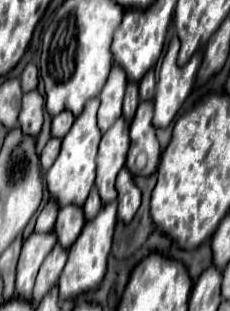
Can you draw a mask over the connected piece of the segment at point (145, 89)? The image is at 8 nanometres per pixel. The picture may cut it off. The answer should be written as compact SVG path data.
M150 69L150 73L146 73L146 77L144 77L138 85L140 85L140 99L142 99L142 101L150 101L150 99L154 99L156 79L154 79L154 71L152 71L152 69Z

